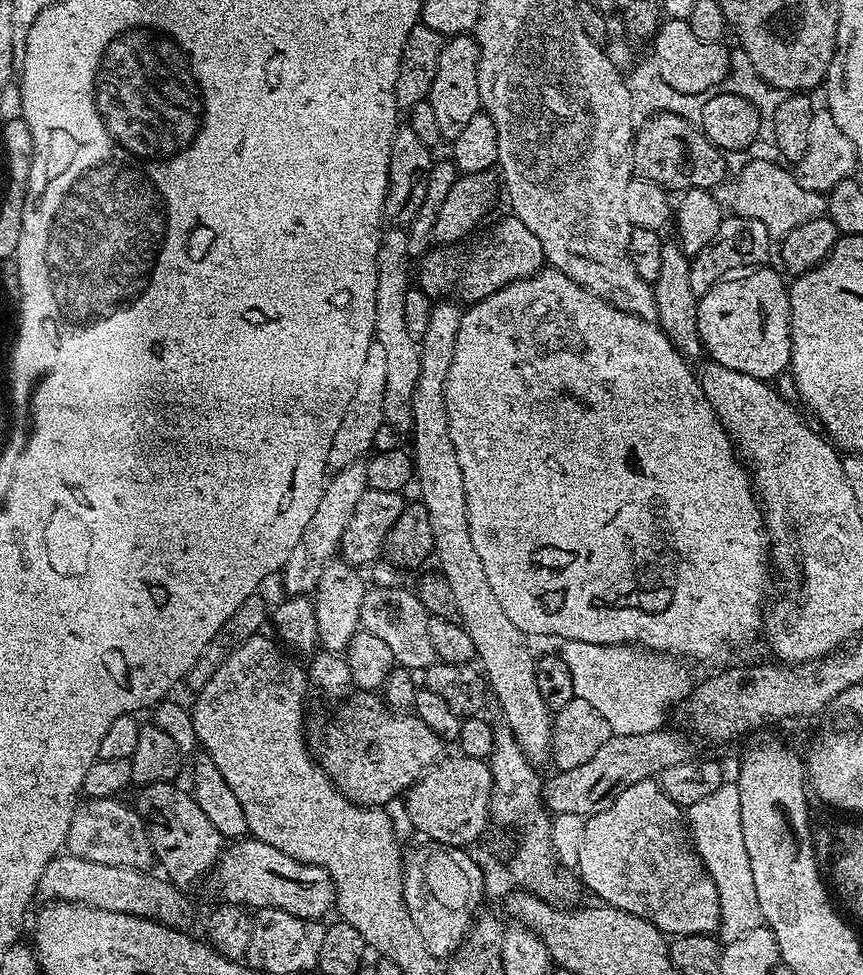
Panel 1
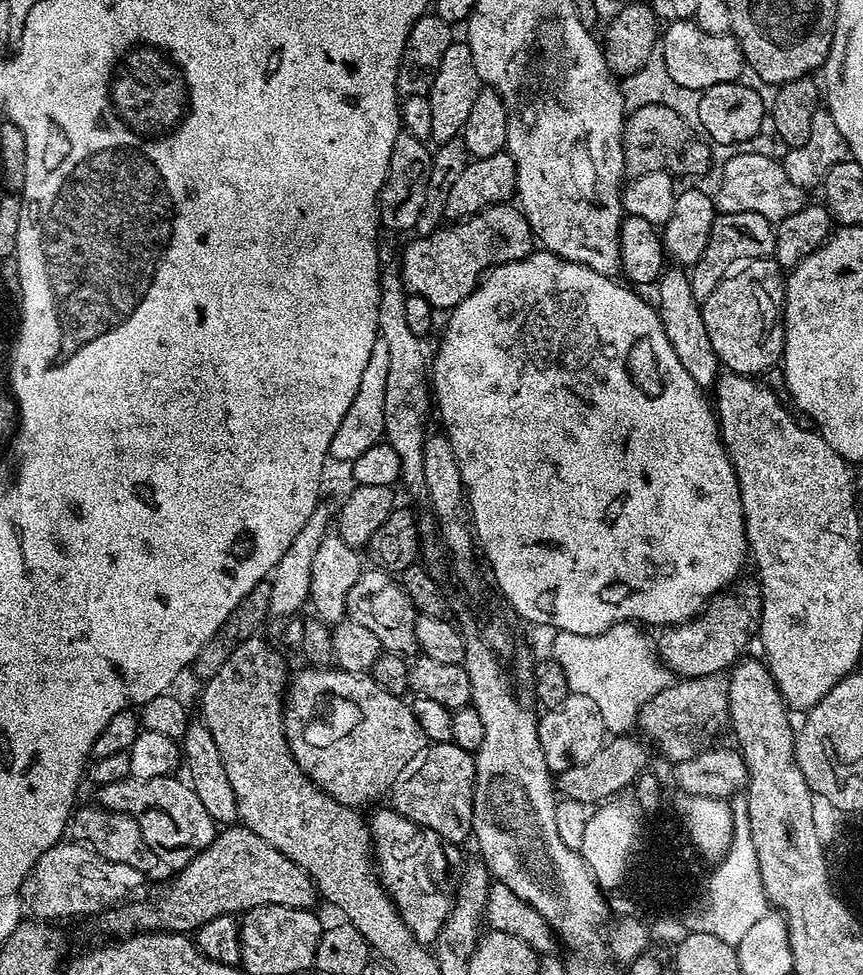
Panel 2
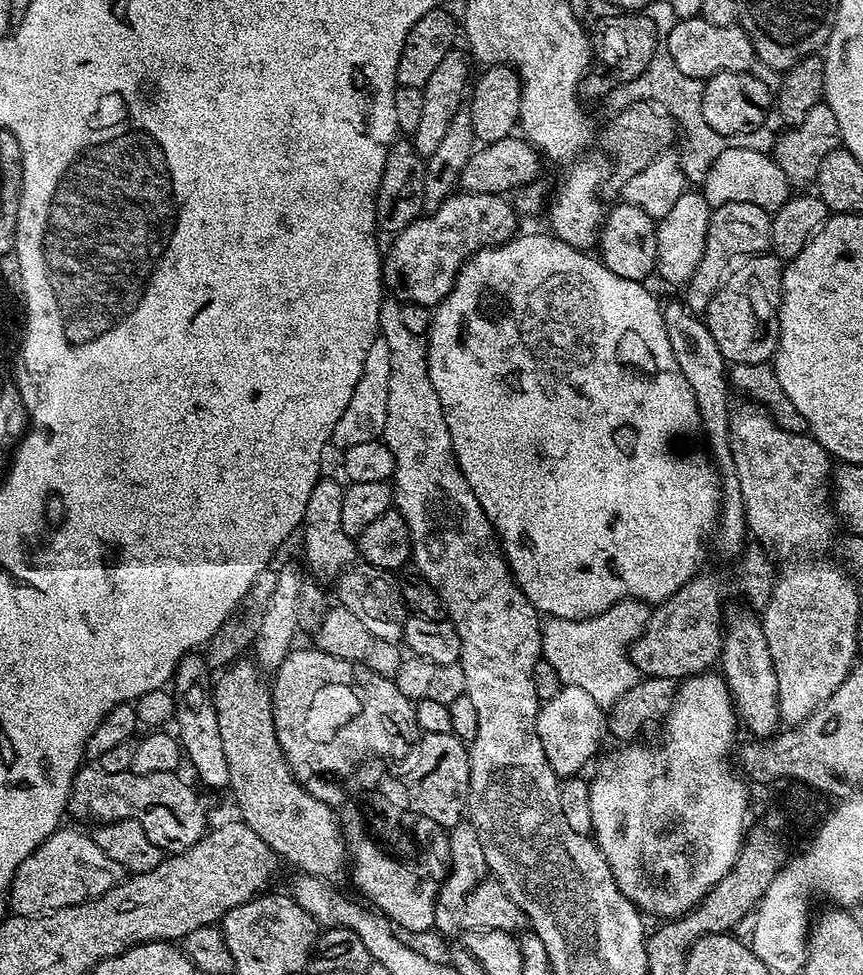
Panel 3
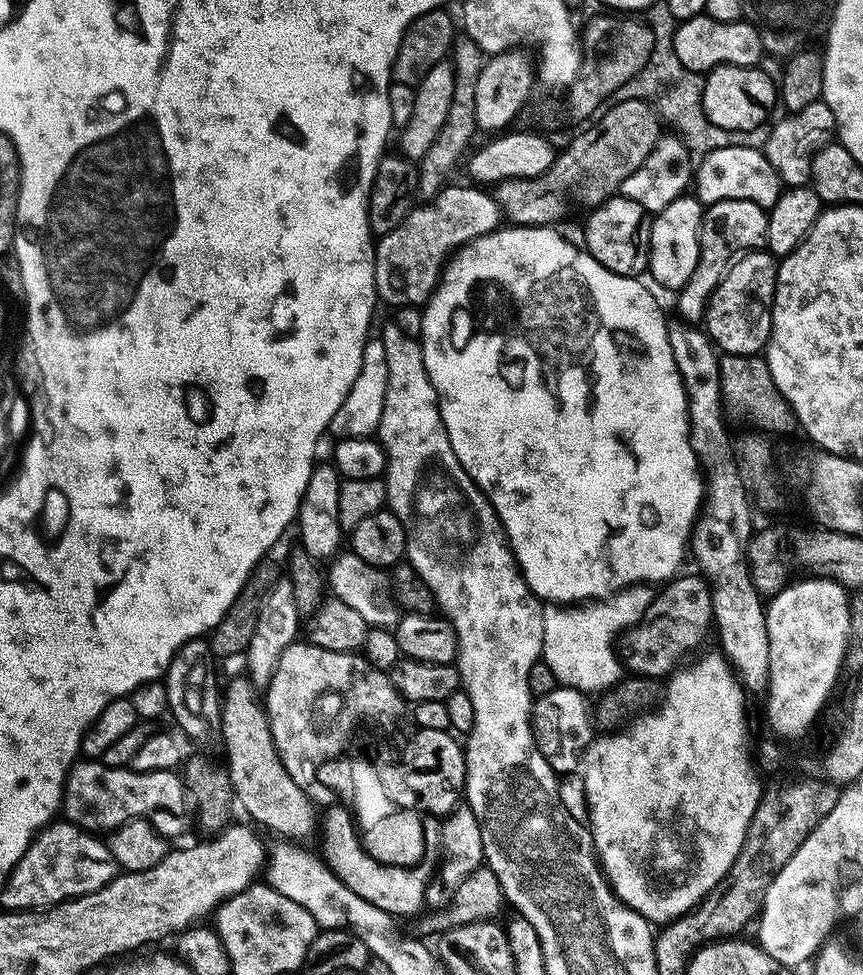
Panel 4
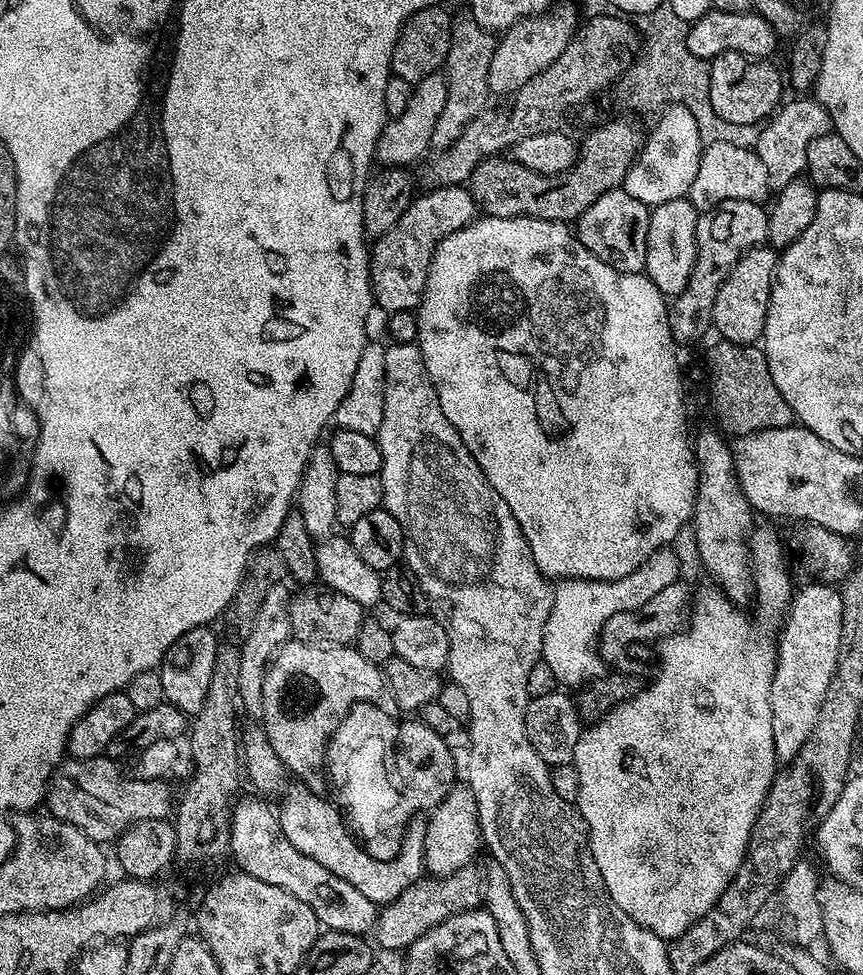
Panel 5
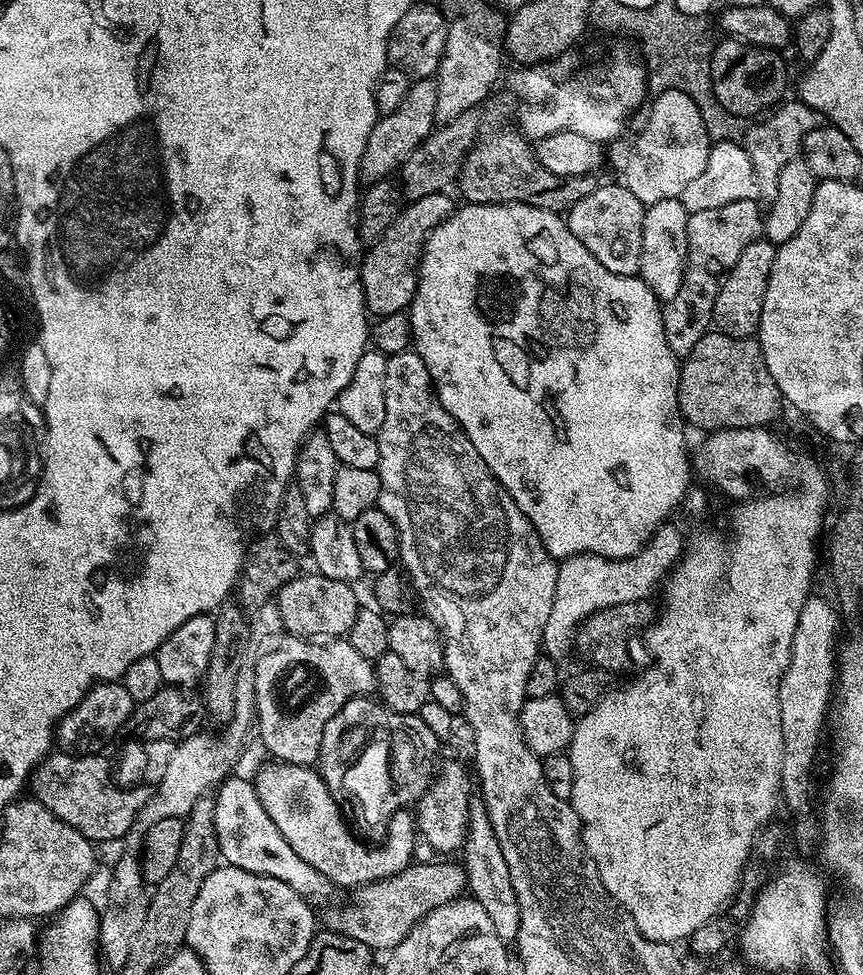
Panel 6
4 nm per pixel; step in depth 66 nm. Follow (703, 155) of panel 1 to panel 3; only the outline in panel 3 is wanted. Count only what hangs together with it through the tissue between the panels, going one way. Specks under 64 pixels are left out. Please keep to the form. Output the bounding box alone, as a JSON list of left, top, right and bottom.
[598,102,678,190]

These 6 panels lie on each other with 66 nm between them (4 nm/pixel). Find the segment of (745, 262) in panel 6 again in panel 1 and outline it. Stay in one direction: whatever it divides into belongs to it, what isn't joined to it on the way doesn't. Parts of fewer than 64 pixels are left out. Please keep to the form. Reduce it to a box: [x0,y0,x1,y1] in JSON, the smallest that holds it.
[698,266,792,382]

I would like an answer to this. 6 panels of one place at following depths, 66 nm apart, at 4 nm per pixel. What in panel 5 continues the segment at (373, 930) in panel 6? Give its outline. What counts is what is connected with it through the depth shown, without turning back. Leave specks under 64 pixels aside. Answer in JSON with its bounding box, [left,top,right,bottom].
[374,863,484,952]

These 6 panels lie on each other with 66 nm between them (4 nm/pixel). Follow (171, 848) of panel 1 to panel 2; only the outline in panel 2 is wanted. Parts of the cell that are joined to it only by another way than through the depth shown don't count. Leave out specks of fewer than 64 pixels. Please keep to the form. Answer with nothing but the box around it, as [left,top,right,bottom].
[95,776,218,852]

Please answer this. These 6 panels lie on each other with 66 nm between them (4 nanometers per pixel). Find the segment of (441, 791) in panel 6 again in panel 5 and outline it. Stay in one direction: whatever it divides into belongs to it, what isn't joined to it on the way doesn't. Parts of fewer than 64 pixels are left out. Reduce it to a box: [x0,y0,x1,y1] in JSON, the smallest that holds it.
[424,783,482,878]

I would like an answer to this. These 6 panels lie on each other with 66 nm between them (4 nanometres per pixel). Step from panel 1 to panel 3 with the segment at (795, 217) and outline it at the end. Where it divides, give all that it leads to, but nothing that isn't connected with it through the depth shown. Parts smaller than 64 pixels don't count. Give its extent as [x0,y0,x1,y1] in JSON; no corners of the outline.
[702,148,790,214]

